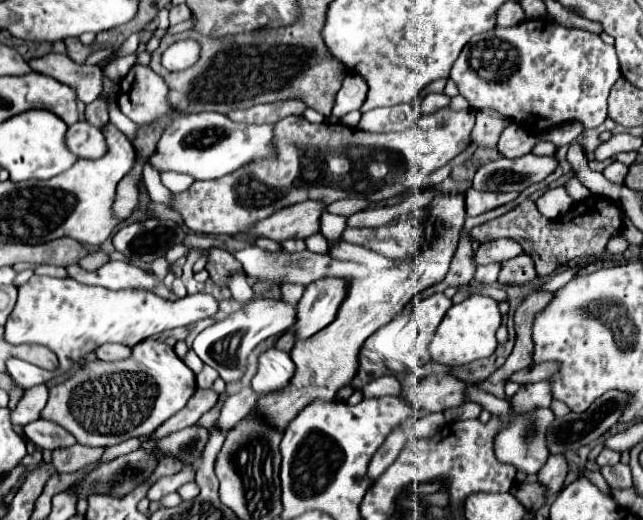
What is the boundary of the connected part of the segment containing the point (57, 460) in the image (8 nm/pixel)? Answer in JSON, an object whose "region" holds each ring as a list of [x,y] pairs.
{"region":[[[72,445],[52,451],[52,463],[58,473],[74,473],[78,469],[84,469],[86,465],[98,463],[102,457],[102,447],[86,447],[86,445]]]}

